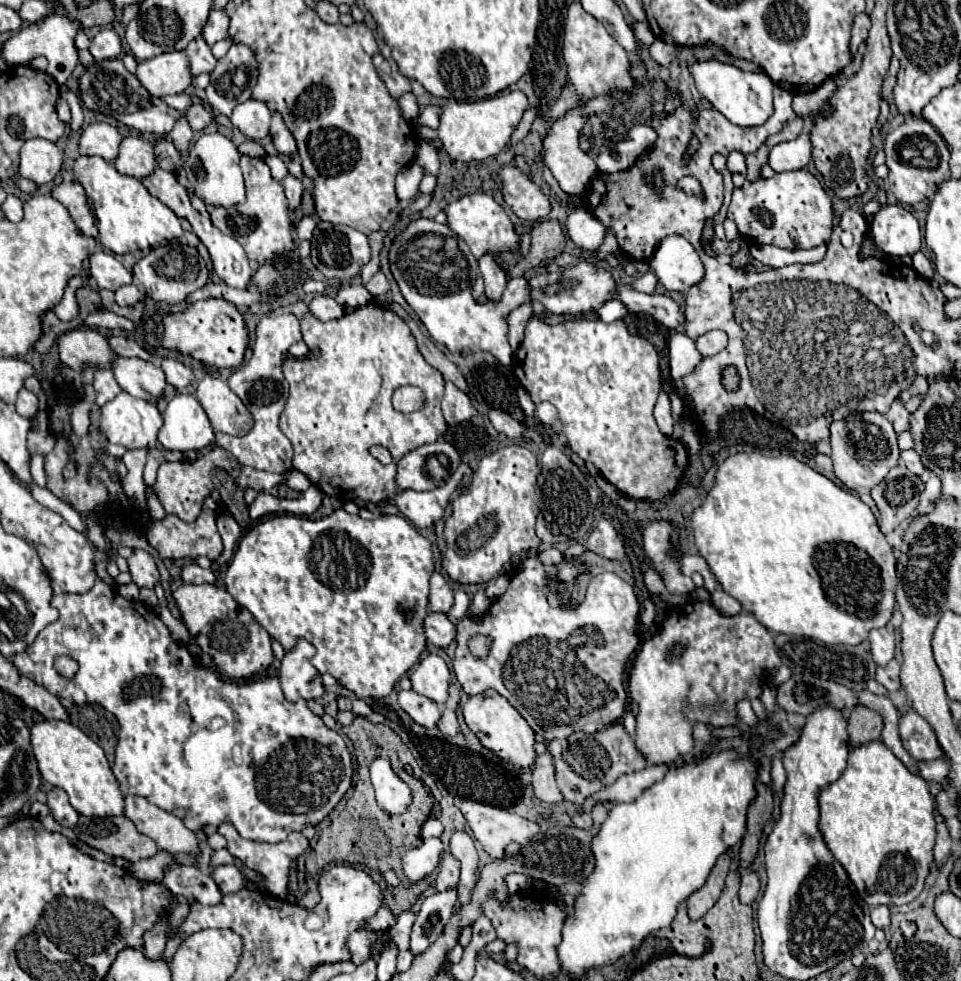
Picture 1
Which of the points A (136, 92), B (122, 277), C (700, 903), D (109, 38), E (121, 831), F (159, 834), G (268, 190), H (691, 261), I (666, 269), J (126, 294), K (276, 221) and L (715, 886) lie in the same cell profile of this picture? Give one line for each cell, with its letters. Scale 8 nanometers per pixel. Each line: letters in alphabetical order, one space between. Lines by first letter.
A
B
C L
D
E
F
G K
H I
J

